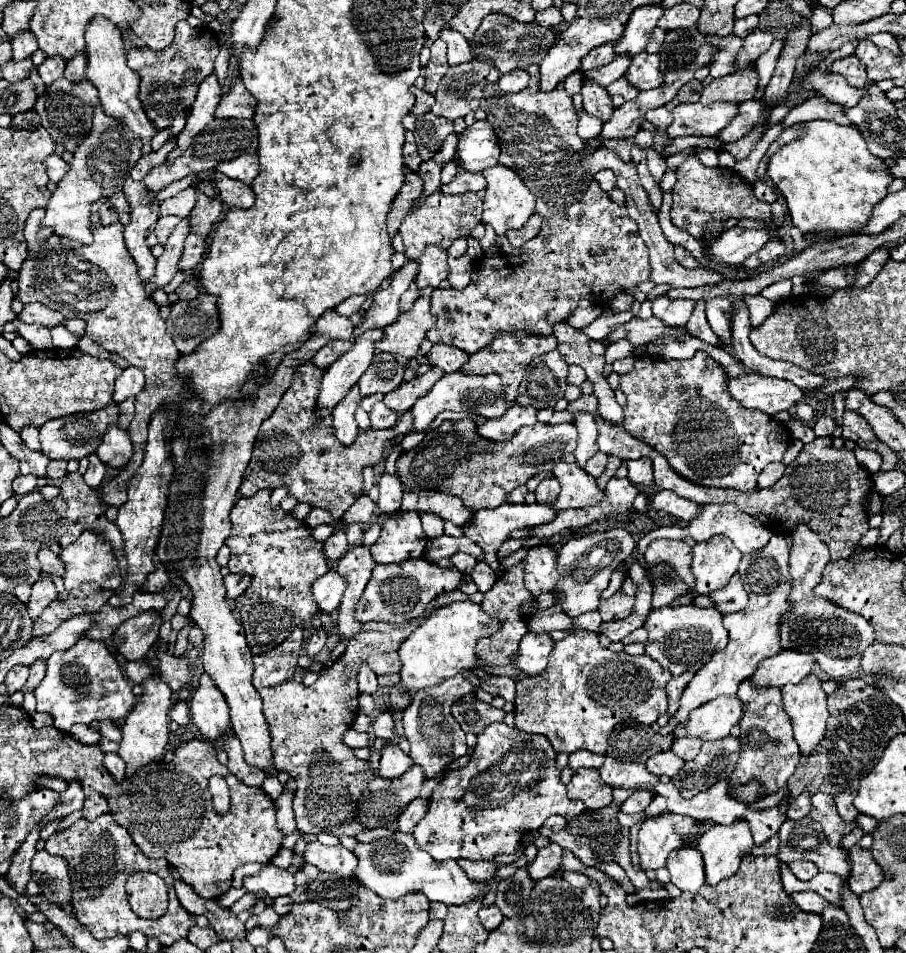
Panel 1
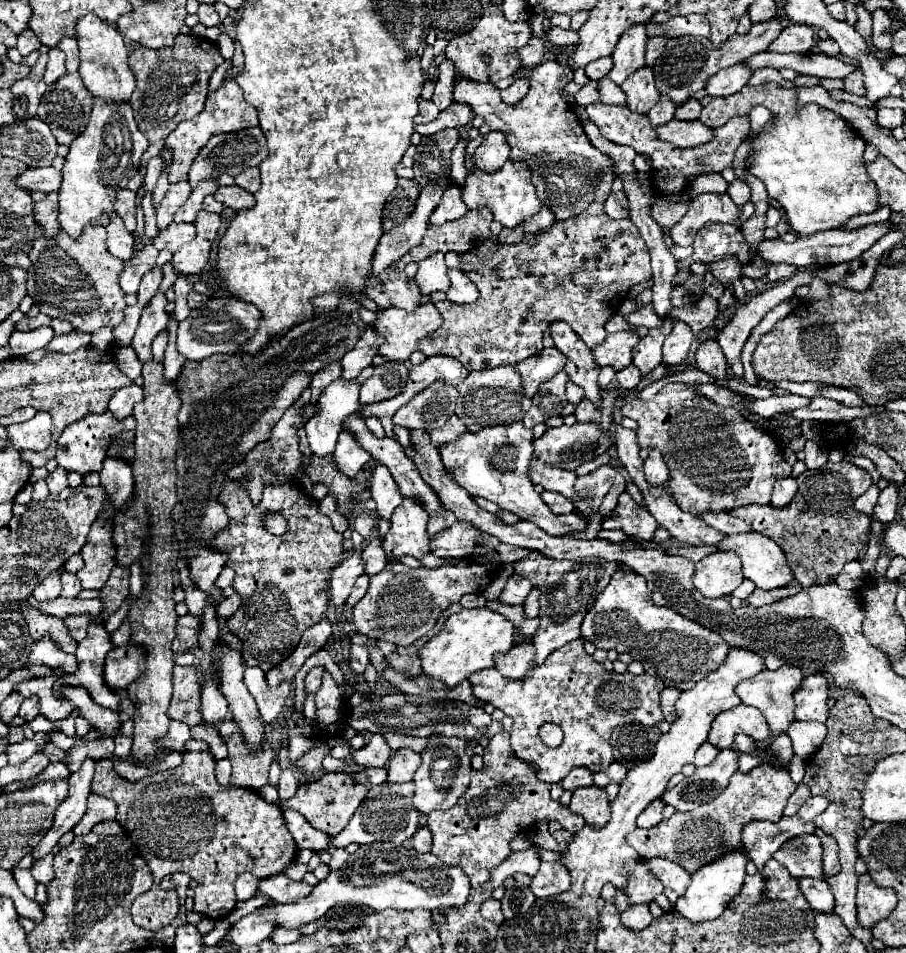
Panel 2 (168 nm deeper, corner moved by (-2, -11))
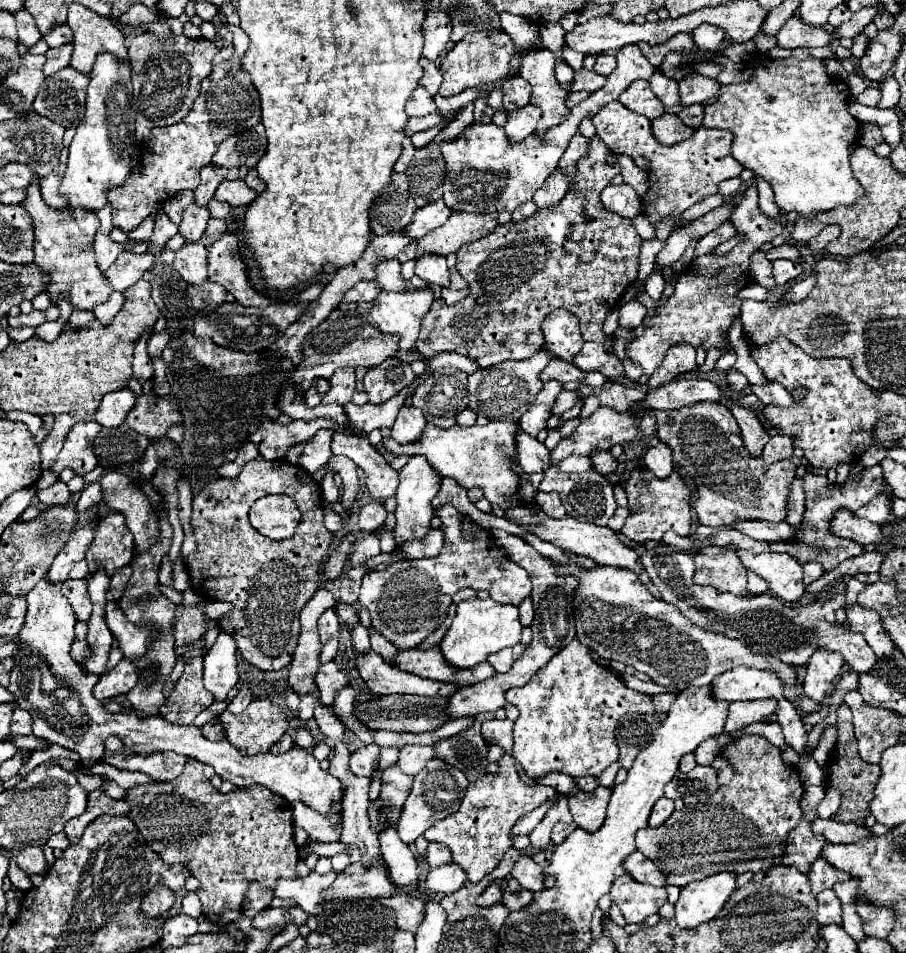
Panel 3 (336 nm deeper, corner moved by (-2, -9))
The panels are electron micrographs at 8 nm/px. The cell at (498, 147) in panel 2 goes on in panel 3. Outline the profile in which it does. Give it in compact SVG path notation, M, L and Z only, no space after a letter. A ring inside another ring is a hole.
M526 105L526 107L520 107L516 111L510 111L508 121L504 125L508 141L510 143L524 141L536 129L538 119L540 119L540 109L532 107L532 105Z

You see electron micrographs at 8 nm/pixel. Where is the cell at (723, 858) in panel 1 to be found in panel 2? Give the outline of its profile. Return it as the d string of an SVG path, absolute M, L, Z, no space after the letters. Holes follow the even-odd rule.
M728 853L720 857L720 861L714 861L712 865L706 865L704 869L698 869L692 875L692 881L686 889L686 893L676 901L676 911L686 917L692 923L702 923L702 921L712 921L720 917L720 913L728 907L728 903L734 899L734 895L740 891L742 881L746 877L746 853Z

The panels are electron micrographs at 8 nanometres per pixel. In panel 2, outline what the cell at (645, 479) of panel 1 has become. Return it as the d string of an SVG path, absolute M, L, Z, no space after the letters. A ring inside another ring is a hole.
M652 449L652 453L644 461L644 475L650 485L664 485L668 481L668 465L658 449Z

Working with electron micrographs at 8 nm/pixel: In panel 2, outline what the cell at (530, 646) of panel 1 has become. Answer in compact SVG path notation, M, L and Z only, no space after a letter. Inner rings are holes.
M518 643L508 653L496 655L498 671L508 679L520 679L530 669L534 669L534 645L532 643Z

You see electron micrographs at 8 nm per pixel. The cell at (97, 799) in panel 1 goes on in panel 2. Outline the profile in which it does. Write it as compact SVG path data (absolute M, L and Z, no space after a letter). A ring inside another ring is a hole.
M92 791L90 797L88 797L88 809L86 809L82 821L72 829L72 833L74 833L74 835L84 835L84 833L88 833L96 823L114 819L114 817L116 817L116 807L118 807L118 805L116 805L114 801L110 801L110 799L106 799L106 797L102 797L102 795L98 795L98 793Z

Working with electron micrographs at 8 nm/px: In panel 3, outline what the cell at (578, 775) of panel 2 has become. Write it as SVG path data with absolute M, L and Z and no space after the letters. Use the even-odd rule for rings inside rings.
M556 773L556 775L546 775L544 779L540 779L538 783L542 785L550 785L556 789L556 793L560 795L576 795L580 791L580 787L576 787L576 779L570 777L570 775L564 775L564 773Z

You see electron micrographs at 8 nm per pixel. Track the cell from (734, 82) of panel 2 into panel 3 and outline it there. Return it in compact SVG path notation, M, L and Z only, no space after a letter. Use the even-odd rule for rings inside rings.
M688 75L680 81L680 103L686 107L692 103L714 99L720 95L720 87L722 85L716 79L704 75Z

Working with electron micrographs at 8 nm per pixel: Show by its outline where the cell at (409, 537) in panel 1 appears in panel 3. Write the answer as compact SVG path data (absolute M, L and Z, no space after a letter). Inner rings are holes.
M422 455L410 457L410 461L400 469L400 485L396 491L396 501L398 501L396 527L394 527L396 543L424 539L424 535L430 529L430 519L434 517L434 509L432 509L430 501L436 497L436 493L440 489L440 481L442 481L440 475L436 475L436 471L430 467L426 457L422 457Z

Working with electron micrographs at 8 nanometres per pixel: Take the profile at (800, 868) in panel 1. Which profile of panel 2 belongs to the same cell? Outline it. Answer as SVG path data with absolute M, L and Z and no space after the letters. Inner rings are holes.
M800 879L800 891L808 899L810 907L818 913L832 913L834 895L826 881L822 879Z

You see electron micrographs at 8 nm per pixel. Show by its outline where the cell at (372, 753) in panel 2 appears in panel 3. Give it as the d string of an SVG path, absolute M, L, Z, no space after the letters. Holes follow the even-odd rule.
M364 745L356 749L350 755L350 769L358 777L372 777L372 771L378 763L380 757L380 747L378 745Z

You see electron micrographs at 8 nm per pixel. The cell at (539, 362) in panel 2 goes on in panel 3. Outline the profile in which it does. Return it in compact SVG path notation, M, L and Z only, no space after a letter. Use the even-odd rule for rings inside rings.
M552 357L548 361L548 367L544 367L544 371L540 373L540 381L546 383L550 379L558 379L560 383L568 383L568 381L574 381L574 379L584 379L586 373L580 371L578 367L574 367L572 363L568 361L562 361L558 357Z

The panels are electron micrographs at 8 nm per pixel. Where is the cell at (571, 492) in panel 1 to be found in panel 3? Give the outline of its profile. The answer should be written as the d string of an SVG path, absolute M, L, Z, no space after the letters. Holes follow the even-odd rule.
M522 429L516 435L516 447L518 447L518 465L524 473L544 473L550 463L550 451L544 443L536 441L536 437L524 433Z

